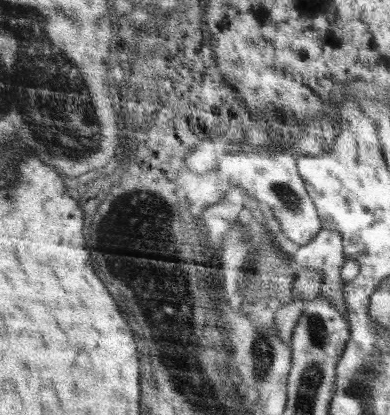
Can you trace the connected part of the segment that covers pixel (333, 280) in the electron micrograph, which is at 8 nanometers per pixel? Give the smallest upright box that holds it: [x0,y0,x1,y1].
[292,227,347,320]

